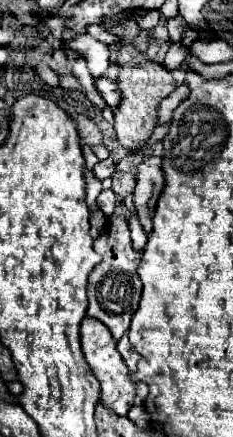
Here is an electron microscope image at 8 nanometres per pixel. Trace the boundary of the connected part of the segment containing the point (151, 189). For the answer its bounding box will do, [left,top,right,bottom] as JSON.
[131,158,163,234]

